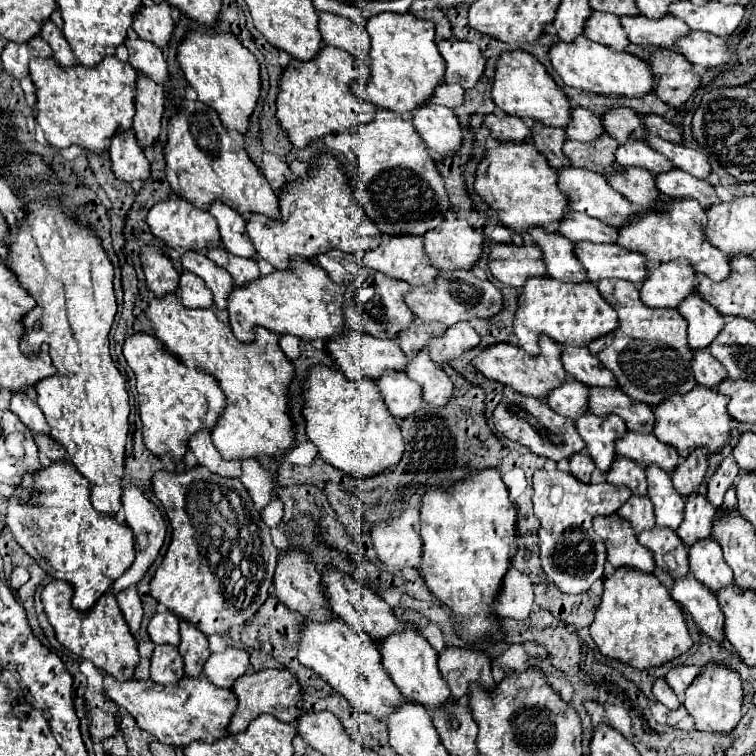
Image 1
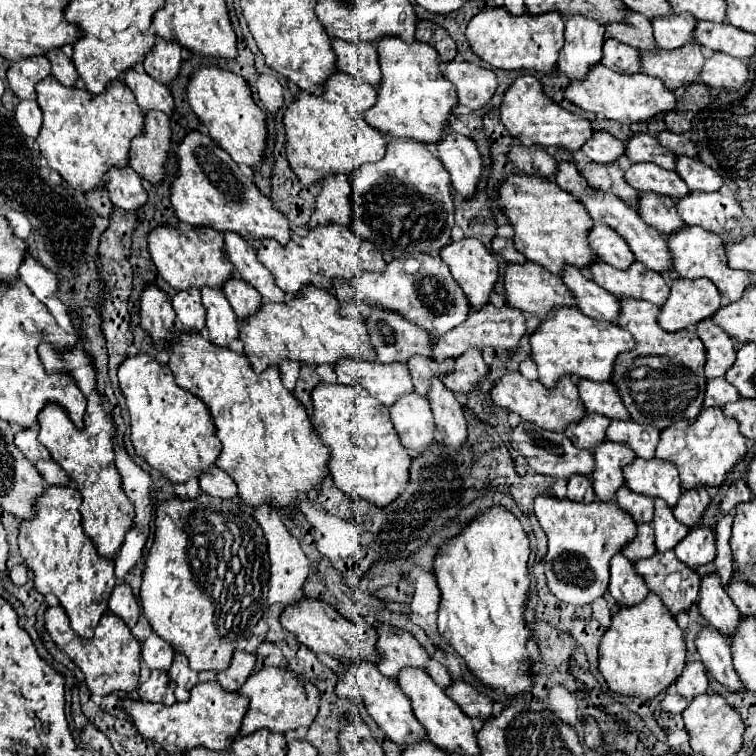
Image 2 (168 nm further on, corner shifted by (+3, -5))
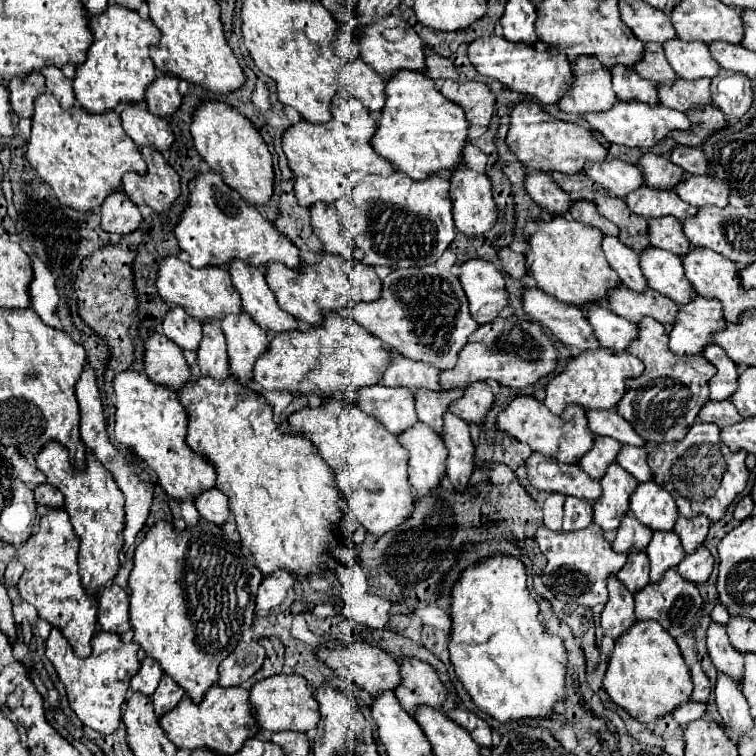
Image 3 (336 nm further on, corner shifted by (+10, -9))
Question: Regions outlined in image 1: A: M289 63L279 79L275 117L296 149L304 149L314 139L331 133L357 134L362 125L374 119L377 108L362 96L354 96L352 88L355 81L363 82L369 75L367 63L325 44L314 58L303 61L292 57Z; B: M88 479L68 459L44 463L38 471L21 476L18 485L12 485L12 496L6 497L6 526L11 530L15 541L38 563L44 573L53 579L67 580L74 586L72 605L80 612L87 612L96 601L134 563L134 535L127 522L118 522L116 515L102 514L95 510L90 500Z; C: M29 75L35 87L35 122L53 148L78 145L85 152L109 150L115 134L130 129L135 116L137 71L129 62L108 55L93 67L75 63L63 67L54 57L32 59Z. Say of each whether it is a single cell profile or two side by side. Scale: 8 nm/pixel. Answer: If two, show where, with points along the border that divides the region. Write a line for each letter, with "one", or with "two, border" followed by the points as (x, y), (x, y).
A: one
B: one
C: one

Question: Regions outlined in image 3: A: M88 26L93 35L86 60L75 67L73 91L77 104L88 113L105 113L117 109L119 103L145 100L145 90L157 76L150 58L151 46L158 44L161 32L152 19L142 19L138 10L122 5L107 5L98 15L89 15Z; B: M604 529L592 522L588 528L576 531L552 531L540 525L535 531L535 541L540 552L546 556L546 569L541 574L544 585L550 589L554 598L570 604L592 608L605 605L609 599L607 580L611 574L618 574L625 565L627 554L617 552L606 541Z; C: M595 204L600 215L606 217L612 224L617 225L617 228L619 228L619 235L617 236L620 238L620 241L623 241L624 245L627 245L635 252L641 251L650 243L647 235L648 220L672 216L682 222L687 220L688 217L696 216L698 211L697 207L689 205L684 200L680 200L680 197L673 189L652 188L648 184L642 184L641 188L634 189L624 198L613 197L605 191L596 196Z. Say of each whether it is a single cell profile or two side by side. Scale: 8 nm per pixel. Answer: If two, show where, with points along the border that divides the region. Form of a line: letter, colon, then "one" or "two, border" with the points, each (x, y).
A: one
B: one
C: two, border (623, 198), (630, 209), (647, 220)

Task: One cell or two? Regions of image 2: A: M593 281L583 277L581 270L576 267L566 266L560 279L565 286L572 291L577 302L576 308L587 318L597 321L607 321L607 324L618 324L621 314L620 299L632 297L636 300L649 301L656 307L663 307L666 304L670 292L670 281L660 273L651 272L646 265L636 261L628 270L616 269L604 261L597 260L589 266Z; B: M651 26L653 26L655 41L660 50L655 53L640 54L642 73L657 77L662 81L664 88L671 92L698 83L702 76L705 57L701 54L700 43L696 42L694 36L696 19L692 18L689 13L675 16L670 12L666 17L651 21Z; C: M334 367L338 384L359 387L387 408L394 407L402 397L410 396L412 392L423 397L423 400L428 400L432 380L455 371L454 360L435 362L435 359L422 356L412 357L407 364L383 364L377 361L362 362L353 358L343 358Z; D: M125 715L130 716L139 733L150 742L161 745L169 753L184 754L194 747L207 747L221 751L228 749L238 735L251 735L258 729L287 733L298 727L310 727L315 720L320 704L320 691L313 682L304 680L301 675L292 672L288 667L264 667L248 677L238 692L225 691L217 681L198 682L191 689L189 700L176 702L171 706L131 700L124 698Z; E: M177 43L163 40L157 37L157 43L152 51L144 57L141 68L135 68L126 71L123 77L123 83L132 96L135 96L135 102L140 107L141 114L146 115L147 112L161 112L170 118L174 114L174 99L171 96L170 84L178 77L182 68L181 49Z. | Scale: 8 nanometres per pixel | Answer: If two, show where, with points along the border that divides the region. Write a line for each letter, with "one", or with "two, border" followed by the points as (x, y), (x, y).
A: two, border (593, 281), (606, 289), (619, 299)
B: two, border (695, 42), (685, 44), (681, 48), (660, 49)
C: two, border (406, 364), (411, 378), (414, 391)
D: two, border (237, 692), (243, 694), (249, 702), (238, 730), (239, 734)
E: two, border (140, 68), (154, 78), (168, 87)

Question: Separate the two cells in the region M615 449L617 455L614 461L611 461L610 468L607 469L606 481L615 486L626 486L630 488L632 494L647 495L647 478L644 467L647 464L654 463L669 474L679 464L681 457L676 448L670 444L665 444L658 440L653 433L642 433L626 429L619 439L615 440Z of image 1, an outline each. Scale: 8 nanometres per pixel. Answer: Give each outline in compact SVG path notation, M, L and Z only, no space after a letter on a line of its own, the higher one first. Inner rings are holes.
M626 429L615 440L617 455L630 458L641 467L654 463L669 474L679 464L681 457L676 448L658 440L653 433L642 433Z
M616 455L605 474L605 482L615 484L615 486L626 486L630 488L632 494L647 495L646 473L644 467L641 467L638 462L626 456Z

